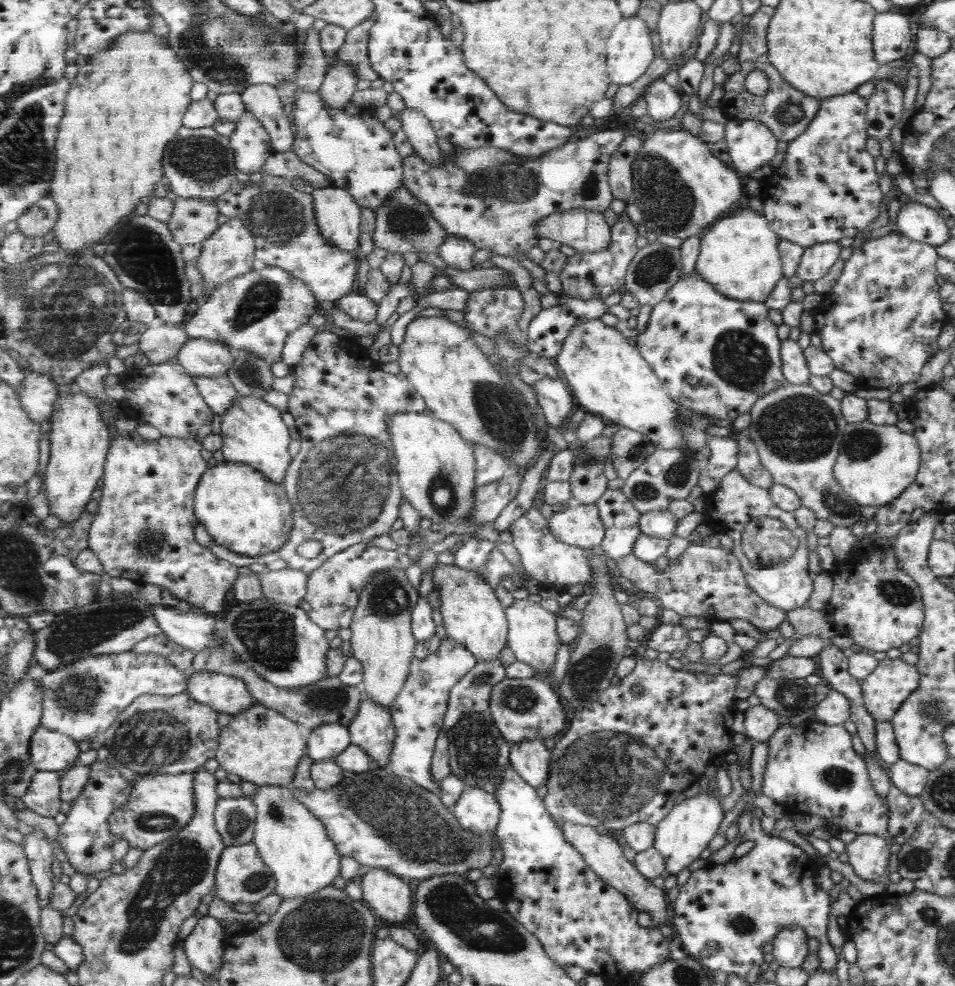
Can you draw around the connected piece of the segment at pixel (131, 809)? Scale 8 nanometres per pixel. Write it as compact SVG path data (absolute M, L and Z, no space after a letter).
M195 773L140 777L134 781L135 790L131 801L111 816L111 830L114 834L126 838L131 846L144 851L182 833L199 812L196 780Z

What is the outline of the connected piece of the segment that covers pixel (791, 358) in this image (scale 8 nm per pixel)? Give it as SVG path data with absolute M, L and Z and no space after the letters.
M788 338L781 342L782 373L785 382L795 385L809 384L811 372L799 342Z

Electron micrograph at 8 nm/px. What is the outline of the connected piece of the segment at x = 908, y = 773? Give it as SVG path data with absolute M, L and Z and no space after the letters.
M898 760L895 764L890 765L889 769L889 779L894 791L909 797L921 796L929 775L928 769L912 765L904 760Z

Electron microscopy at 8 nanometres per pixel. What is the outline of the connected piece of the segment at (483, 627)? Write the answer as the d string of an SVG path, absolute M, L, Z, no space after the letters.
M438 562L433 574L433 584L442 594L441 612L448 636L464 643L479 661L500 658L502 650L509 646L511 622L508 619L507 607L496 592L496 586L488 583L473 568L465 569L455 562Z

